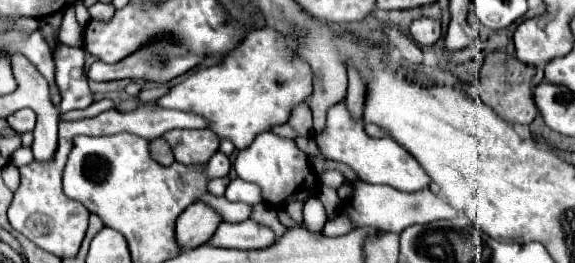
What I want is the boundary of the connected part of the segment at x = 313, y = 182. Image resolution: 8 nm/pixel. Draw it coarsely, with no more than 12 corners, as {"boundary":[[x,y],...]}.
{"boundary":[[261,132],[233,162],[267,204],[319,194],[295,140]]}

